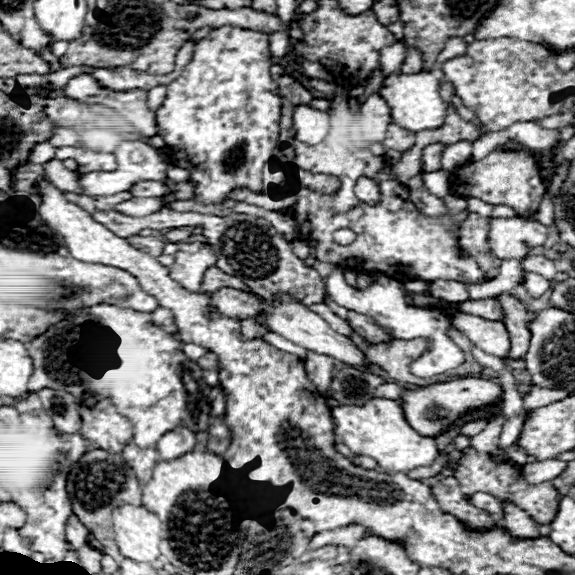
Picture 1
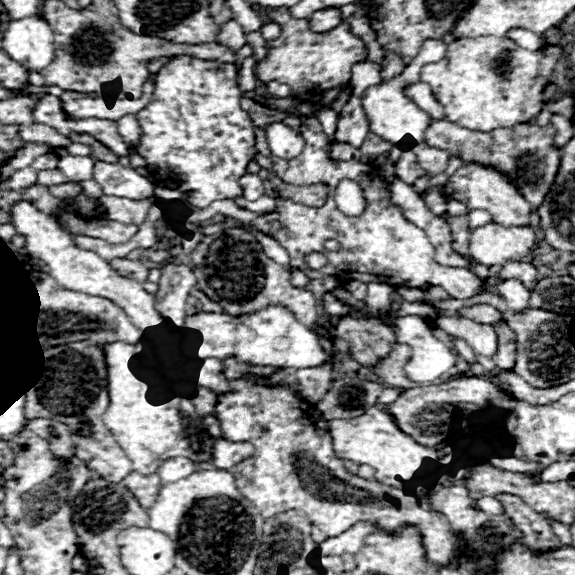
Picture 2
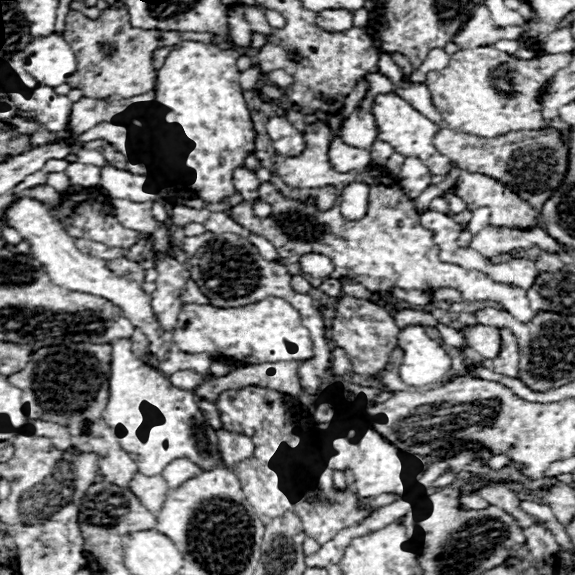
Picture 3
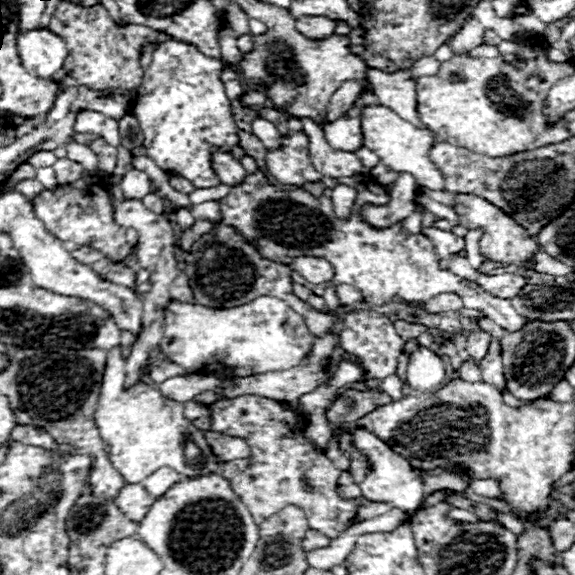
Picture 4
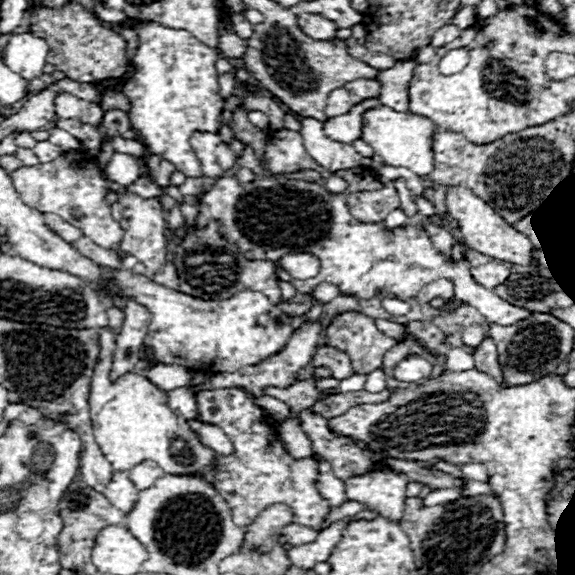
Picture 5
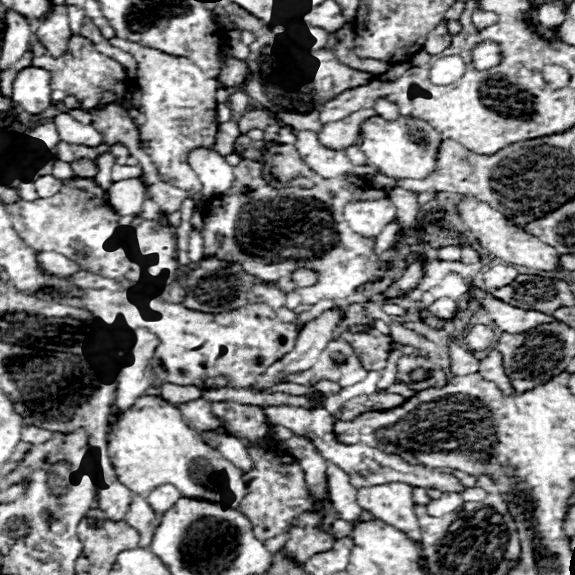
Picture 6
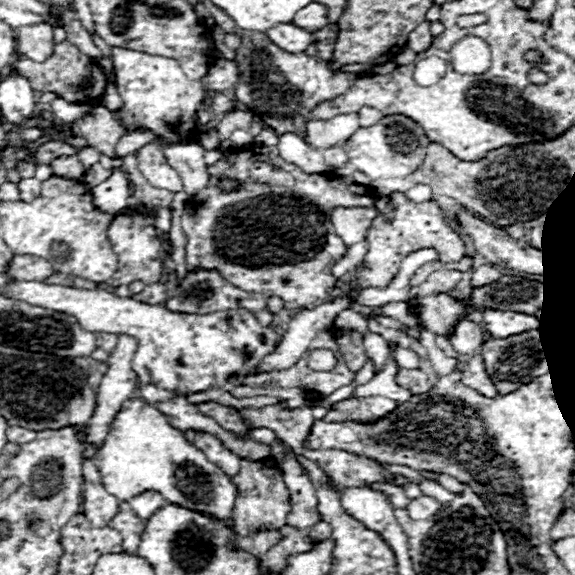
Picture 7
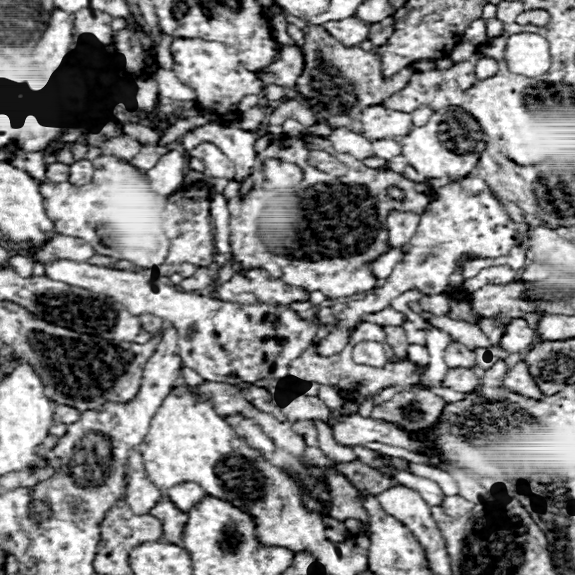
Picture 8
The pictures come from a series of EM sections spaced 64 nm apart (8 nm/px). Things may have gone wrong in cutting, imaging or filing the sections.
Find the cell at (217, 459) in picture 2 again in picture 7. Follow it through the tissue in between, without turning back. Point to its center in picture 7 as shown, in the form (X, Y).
(215, 450)

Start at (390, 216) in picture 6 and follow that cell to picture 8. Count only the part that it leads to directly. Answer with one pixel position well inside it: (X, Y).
(402, 226)

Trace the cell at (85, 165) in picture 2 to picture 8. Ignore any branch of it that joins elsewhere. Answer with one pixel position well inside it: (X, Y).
(82, 172)

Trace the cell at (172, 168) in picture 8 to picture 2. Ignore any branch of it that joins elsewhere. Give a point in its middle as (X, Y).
(116, 182)

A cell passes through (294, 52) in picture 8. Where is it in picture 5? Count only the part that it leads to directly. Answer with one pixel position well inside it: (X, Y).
(232, 46)

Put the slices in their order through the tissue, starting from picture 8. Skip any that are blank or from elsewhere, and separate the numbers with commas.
8, 7, 6, 5, 4, 3, 2, 1

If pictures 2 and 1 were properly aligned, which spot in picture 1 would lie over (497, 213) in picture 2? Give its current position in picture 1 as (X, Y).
(513, 210)

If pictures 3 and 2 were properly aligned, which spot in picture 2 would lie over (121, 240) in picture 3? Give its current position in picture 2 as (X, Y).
(119, 238)

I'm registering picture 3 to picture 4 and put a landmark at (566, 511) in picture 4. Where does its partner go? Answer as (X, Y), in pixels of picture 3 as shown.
(573, 489)

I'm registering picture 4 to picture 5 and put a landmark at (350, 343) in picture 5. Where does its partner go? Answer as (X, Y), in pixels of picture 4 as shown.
(370, 345)

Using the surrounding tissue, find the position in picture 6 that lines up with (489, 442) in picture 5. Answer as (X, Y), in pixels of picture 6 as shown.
(498, 448)

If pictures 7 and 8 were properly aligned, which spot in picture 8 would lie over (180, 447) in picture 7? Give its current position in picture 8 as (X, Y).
(222, 435)

